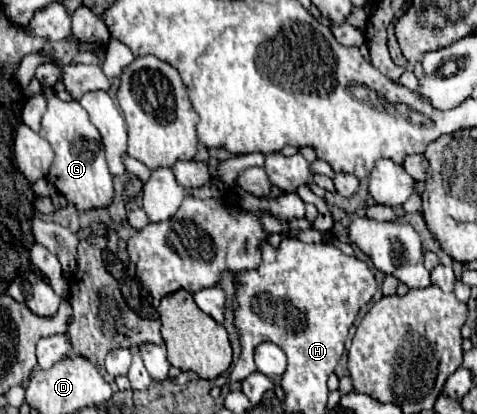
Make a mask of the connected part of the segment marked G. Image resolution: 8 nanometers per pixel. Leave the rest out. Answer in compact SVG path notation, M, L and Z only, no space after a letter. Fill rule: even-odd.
M47 92L47 112L41 122L41 132L45 140L55 150L53 168L47 176L49 182L77 208L77 210L89 210L97 206L107 206L113 200L113 176L107 168L103 144L99 130L91 124L87 110L71 100L63 102L51 92Z

